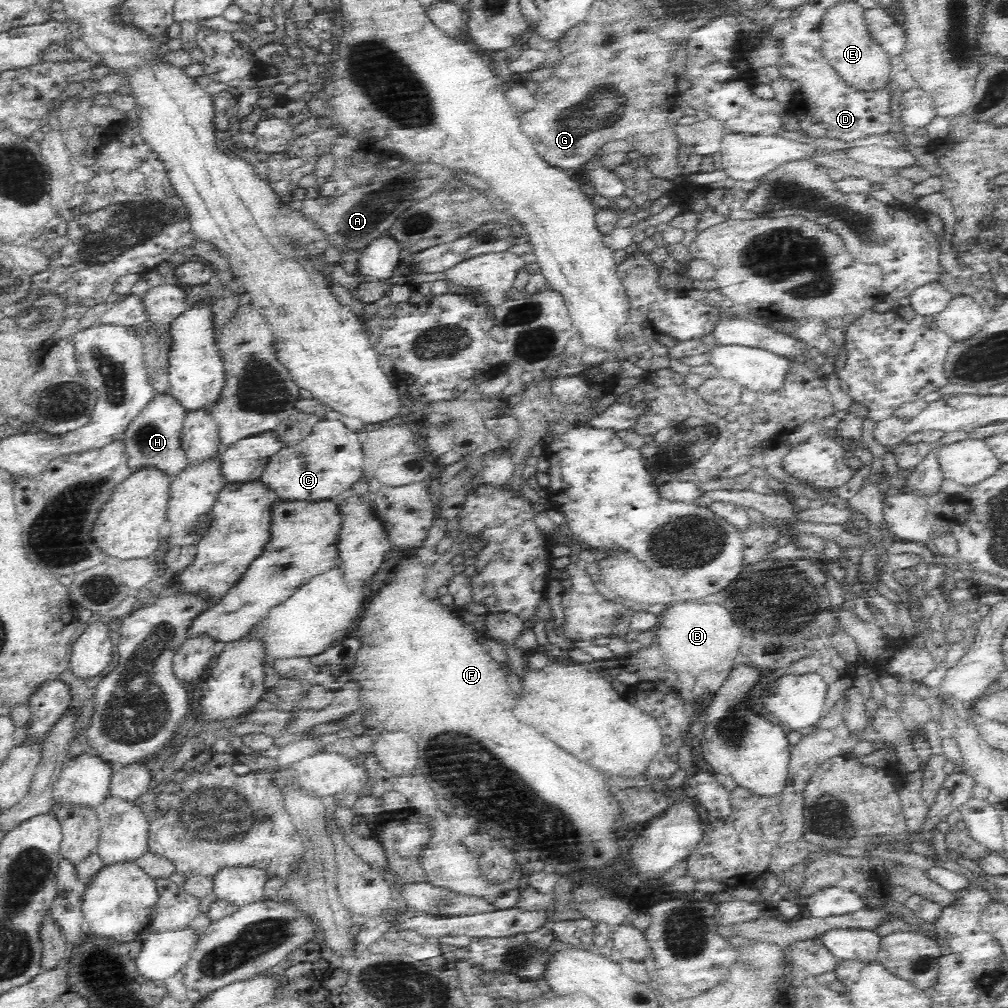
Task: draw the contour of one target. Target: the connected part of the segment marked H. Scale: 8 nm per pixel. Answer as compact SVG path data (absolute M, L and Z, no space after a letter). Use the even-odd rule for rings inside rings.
M170 394L156 395L127 427L121 442L125 446L126 463L130 474L136 474L144 468L153 468L165 474L170 481L176 480L180 472L190 465L181 445L181 431L187 412Z

